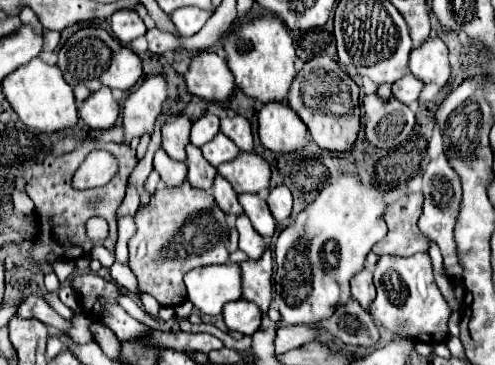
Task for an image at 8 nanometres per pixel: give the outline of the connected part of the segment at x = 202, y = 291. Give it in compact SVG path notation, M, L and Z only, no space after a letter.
M239 263L197 267L197 269L187 272L183 280L187 289L187 299L205 315L219 315L225 303L241 299L241 283L243 283L243 279L241 279Z

